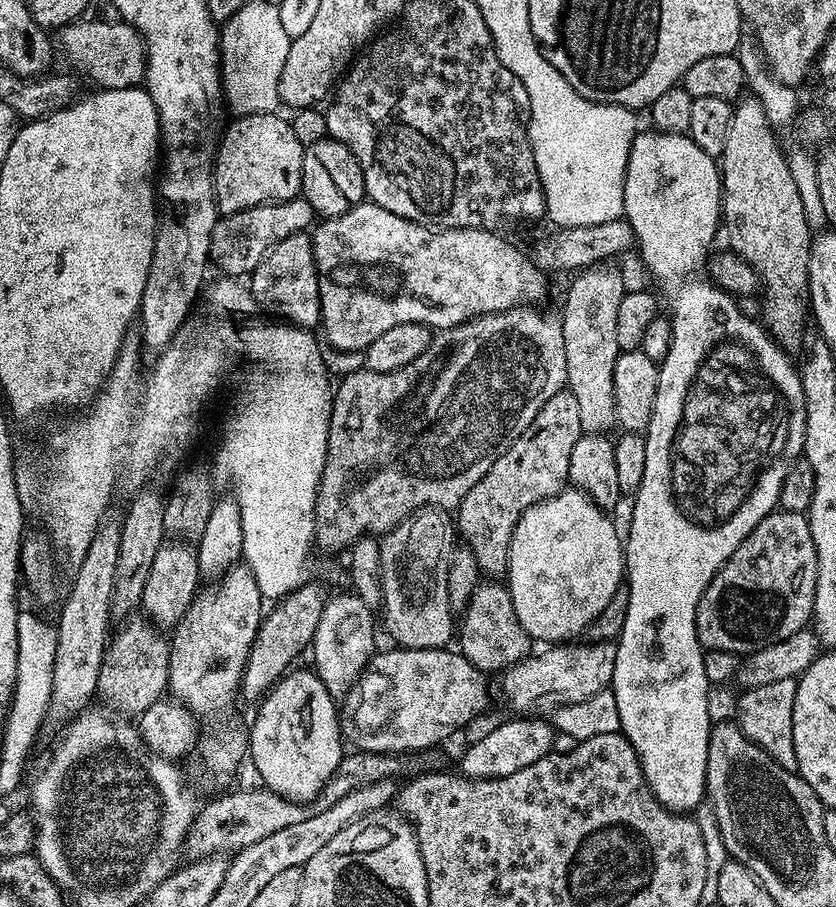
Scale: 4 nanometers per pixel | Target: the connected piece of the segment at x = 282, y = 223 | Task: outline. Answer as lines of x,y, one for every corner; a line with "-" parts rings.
302,198
274,200
270,204
259,204
246,210
238,210
229,216
221,215
210,234
209,261
228,278
251,277
254,269
266,258
266,254
282,238
290,234
308,232
314,224
314,213
310,202

